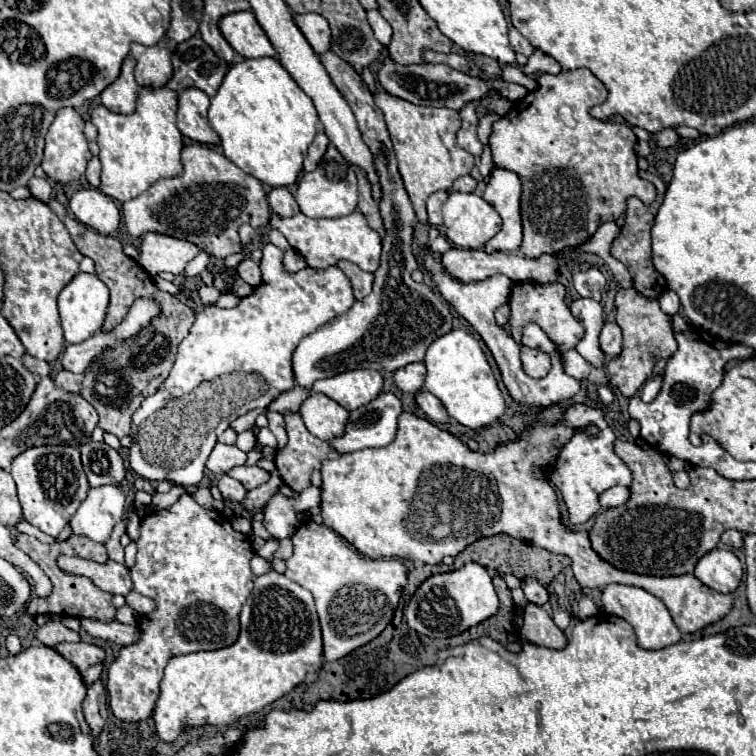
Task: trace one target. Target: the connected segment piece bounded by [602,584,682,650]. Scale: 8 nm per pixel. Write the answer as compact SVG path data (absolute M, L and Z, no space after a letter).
M608 584L602 592L602 608L608 614L624 618L634 628L636 638L638 638L638 646L644 650L660 650L660 648L666 648L666 646L680 642L680 638L682 638L682 634L676 628L664 602L658 600L656 596L652 596L650 592L646 592L644 588L624 586L624 584Z

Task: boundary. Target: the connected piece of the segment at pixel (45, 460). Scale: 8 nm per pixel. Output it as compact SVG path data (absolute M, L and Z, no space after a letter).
M38 446L28 448L14 458L10 474L18 486L18 500L22 504L22 516L32 526L50 536L58 536L78 506L86 500L90 484L80 464L80 450L74 446Z

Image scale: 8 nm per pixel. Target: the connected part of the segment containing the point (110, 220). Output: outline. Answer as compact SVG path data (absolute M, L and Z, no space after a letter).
M96 188L74 192L68 206L78 222L96 230L102 236L112 234L120 226L118 206L112 198L104 196Z

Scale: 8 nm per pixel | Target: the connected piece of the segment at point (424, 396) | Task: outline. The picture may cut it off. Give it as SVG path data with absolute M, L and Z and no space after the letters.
M422 390L422 392L416 394L416 402L422 408L422 412L428 416L430 422L438 422L438 424L448 424L450 422L450 416L448 416L444 404L434 394Z

